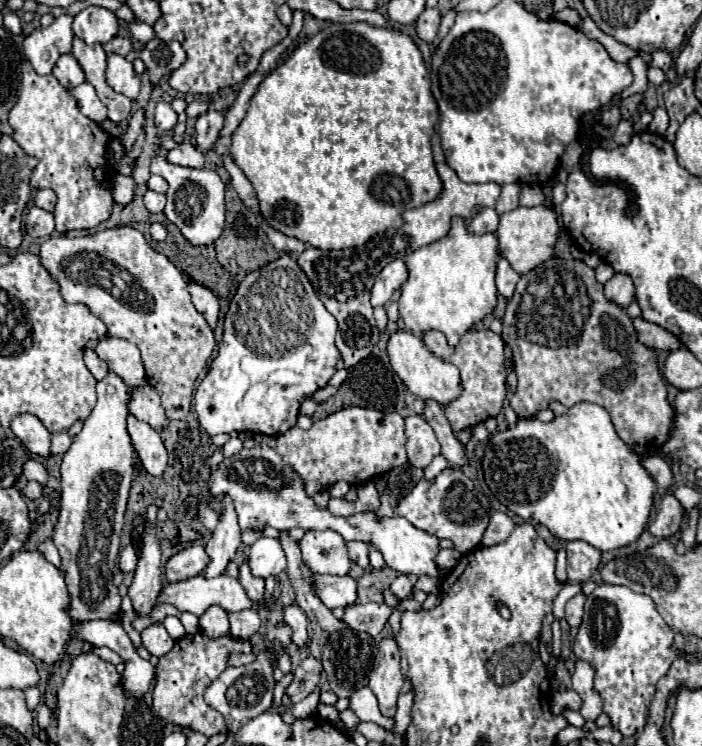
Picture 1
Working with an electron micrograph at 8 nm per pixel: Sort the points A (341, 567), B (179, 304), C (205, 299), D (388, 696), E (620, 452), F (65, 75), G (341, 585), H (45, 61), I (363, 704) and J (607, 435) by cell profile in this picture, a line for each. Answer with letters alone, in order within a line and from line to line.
A
B
C
D
E J
F
G
H
I

